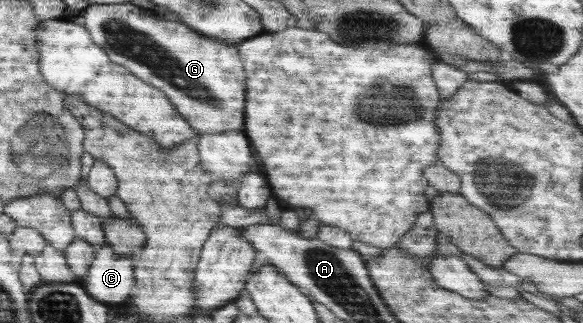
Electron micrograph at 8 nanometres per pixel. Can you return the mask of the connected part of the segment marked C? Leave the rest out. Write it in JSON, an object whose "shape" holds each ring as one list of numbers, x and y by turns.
{"shape":[[105,243,96,251,94,260,87,270,87,277,81,282,93,297,108,307,129,301,135,286,132,257,120,256]]}

